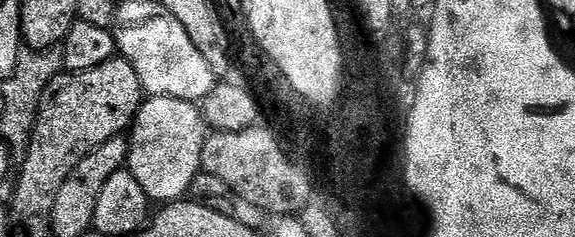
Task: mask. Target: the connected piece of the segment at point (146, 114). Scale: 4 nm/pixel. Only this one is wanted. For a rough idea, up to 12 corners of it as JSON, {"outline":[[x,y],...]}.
{"outline":[[143,102],[128,169],[151,201],[185,200],[202,170],[198,103]]}

